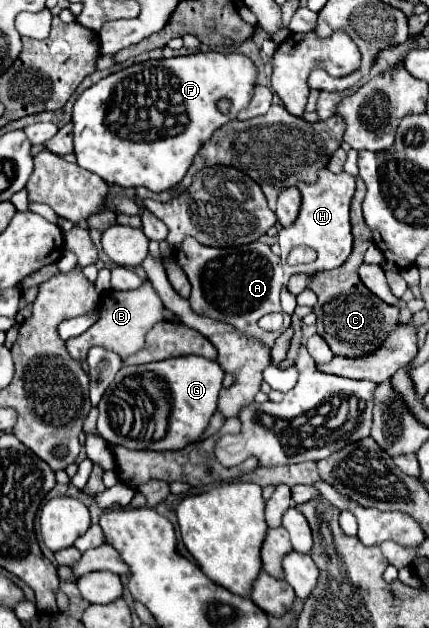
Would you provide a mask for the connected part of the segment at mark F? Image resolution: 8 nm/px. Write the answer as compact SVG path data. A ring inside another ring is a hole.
M199 52L199 54L193 54L193 56L177 56L177 58L167 58L167 60L149 60L149 62L141 62L141 64L133 64L129 68L123 68L115 74L109 74L107 78L99 80L97 84L93 84L91 88L87 88L75 102L73 106L73 116L71 116L71 122L73 122L73 136L75 136L75 156L77 156L77 164L97 176L101 176L105 182L109 184L117 184L121 188L137 188L137 186L145 186L153 192L161 192L161 190L169 190L173 188L175 184L179 184L185 176L185 172L189 170L191 162L193 162L193 156L199 152L199 148L211 138L211 134L221 128L223 124L227 124L229 120L233 120L237 116L237 112L241 108L245 108L249 104L249 100L253 98L253 88L255 88L255 80L257 80L257 68L255 64L243 56L243 54L219 54L219 52ZM147 84L161 84L161 86L153 86L149 92L145 90ZM221 98L229 98L231 102L231 108L229 112L221 112L217 108L217 102Z

